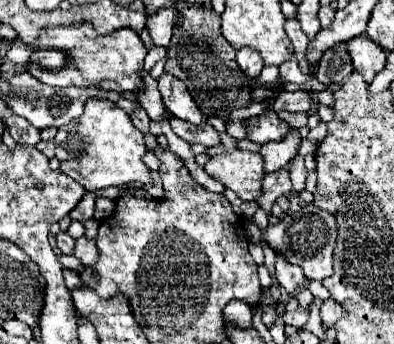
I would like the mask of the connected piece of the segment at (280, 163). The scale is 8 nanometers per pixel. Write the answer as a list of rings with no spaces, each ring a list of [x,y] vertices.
[[[289,127],[289,133],[285,135],[285,139],[281,141],[269,141],[265,145],[261,145],[261,155],[265,159],[265,171],[277,171],[281,167],[285,167],[293,155],[299,151],[301,147],[301,137],[299,137],[299,129],[297,127]]]

